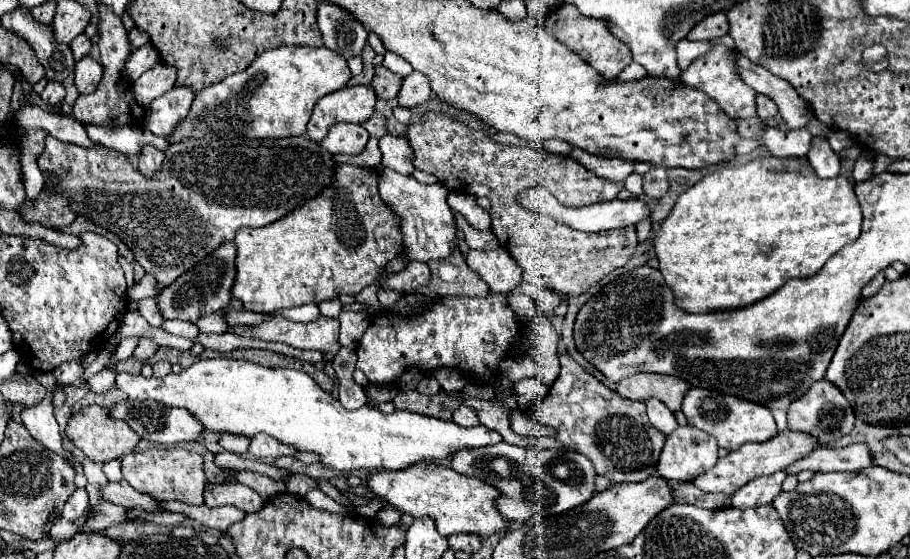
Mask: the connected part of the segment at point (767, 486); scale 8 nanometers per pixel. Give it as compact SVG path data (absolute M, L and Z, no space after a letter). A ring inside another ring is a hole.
M773 473L773 475L757 477L749 481L747 485L743 485L741 489L733 493L731 505L739 509L749 509L749 507L763 507L763 505L773 503L773 499L781 491L783 477L785 477L783 473Z

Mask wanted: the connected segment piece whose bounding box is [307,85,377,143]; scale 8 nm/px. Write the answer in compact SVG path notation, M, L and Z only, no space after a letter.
M369 85L343 87L341 91L323 97L313 109L313 117L307 127L309 139L321 143L321 139L327 135L327 129L335 123L367 121L375 113L375 103L377 103L377 93Z

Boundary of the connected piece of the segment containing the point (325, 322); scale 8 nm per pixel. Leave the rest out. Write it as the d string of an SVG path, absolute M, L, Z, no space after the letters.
M275 315L267 323L261 323L255 327L239 325L233 331L243 333L245 337L285 343L295 349L329 351L329 353L337 353L341 349L339 319L331 319L331 317L319 317L313 323L297 323L297 321L289 321L281 315Z

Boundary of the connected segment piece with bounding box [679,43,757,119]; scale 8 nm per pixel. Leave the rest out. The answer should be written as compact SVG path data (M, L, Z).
M713 45L705 55L695 59L687 71L681 73L679 77L681 83L685 83L691 89L703 91L707 97L711 97L731 119L749 119L757 117L757 105L755 105L755 91L747 87L737 71L737 59L731 49L725 45Z

